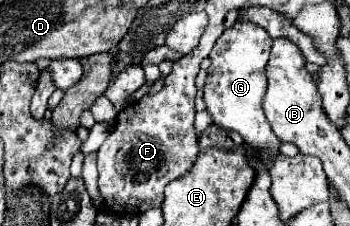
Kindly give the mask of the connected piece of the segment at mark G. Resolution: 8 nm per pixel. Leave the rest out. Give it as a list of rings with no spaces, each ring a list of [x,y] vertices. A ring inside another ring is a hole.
[[[236,22],[232,28],[224,30],[216,40],[210,58],[212,66],[208,68],[206,86],[204,86],[204,102],[206,110],[212,114],[214,122],[226,130],[238,132],[248,146],[252,146],[266,168],[274,164],[278,158],[280,140],[272,132],[272,126],[266,122],[262,110],[262,98],[268,86],[266,64],[272,48],[270,34],[252,22]]]

